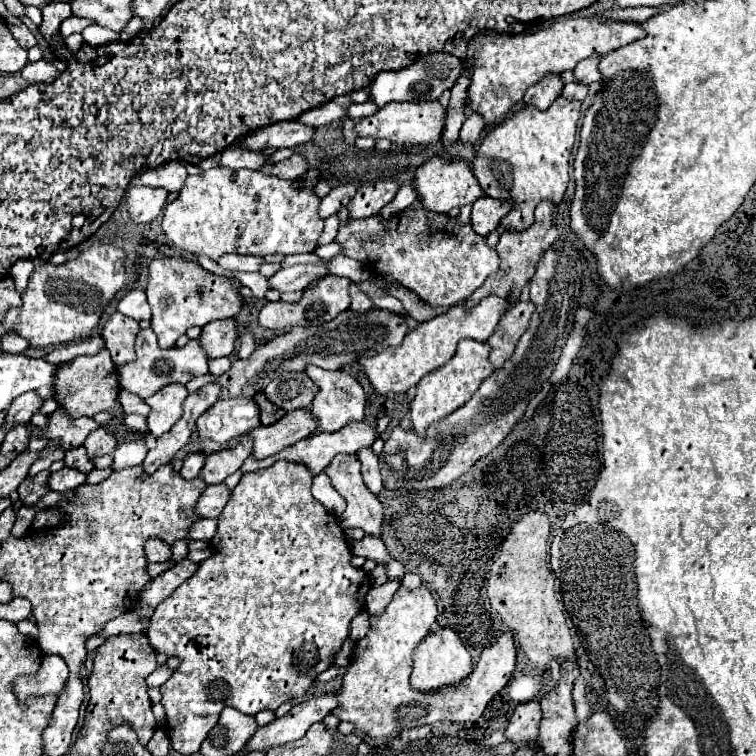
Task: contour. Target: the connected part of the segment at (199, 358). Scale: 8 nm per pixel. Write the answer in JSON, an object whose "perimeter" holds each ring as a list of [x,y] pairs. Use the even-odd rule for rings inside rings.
{"perimeter":[[[140,329],[136,335],[136,361],[124,365],[120,373],[120,387],[128,389],[142,399],[152,397],[158,389],[170,385],[170,383],[182,383],[186,385],[194,375],[202,375],[208,371],[208,357],[202,351],[198,339],[188,341],[184,347],[170,347],[160,349],[156,343],[156,335],[152,329]]]}

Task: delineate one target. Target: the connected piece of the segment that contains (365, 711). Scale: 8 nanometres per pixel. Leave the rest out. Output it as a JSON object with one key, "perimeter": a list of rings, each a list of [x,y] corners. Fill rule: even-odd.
{"perimeter":[[[420,585],[418,589],[398,587],[392,601],[384,609],[380,617],[370,619],[370,629],[364,639],[356,641],[350,665],[342,675],[342,685],[338,689],[338,707],[332,709],[340,721],[354,723],[356,731],[370,737],[400,737],[404,729],[428,725],[434,721],[476,721],[490,699],[508,683],[514,671],[514,639],[512,633],[504,633],[486,647],[478,659],[476,669],[458,685],[446,687],[436,693],[418,693],[410,687],[410,669],[412,669],[412,655],[414,649],[422,643],[422,639],[432,631],[436,623],[436,603],[430,591]],[[484,661],[502,661],[492,663],[496,667],[506,667],[506,675],[484,675]]]}

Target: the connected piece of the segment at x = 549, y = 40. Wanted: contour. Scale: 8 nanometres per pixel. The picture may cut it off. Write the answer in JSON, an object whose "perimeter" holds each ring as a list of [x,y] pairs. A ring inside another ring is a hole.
{"perimeter":[[[564,19],[554,25],[530,33],[530,35],[498,35],[488,33],[486,43],[474,43],[474,65],[472,81],[468,87],[468,101],[464,111],[474,111],[484,117],[486,129],[496,127],[514,105],[522,101],[526,87],[544,79],[544,75],[560,75],[572,71],[576,63],[588,57],[604,57],[636,39],[646,35],[638,23],[604,21],[604,19]]]}

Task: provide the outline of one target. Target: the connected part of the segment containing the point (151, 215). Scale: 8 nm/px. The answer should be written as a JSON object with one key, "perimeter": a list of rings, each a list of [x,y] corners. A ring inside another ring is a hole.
{"perimeter":[[[130,187],[128,189],[128,211],[136,223],[150,223],[164,209],[168,191],[152,187]]]}

